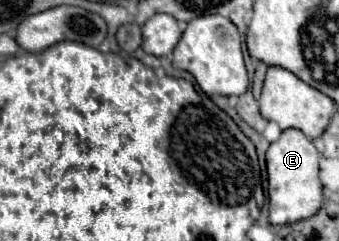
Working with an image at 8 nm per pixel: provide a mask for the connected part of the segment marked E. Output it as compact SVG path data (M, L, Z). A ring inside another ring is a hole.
M295 128L281 132L281 138L267 150L267 172L269 172L269 222L271 224L293 224L297 220L317 214L323 202L319 182L319 152L313 142Z

